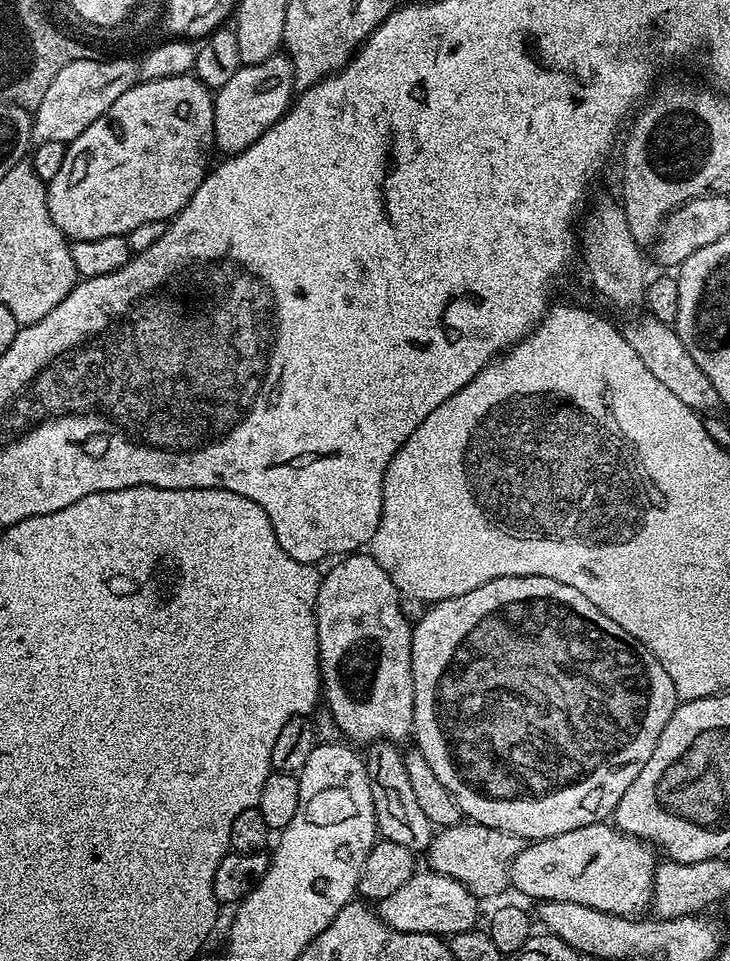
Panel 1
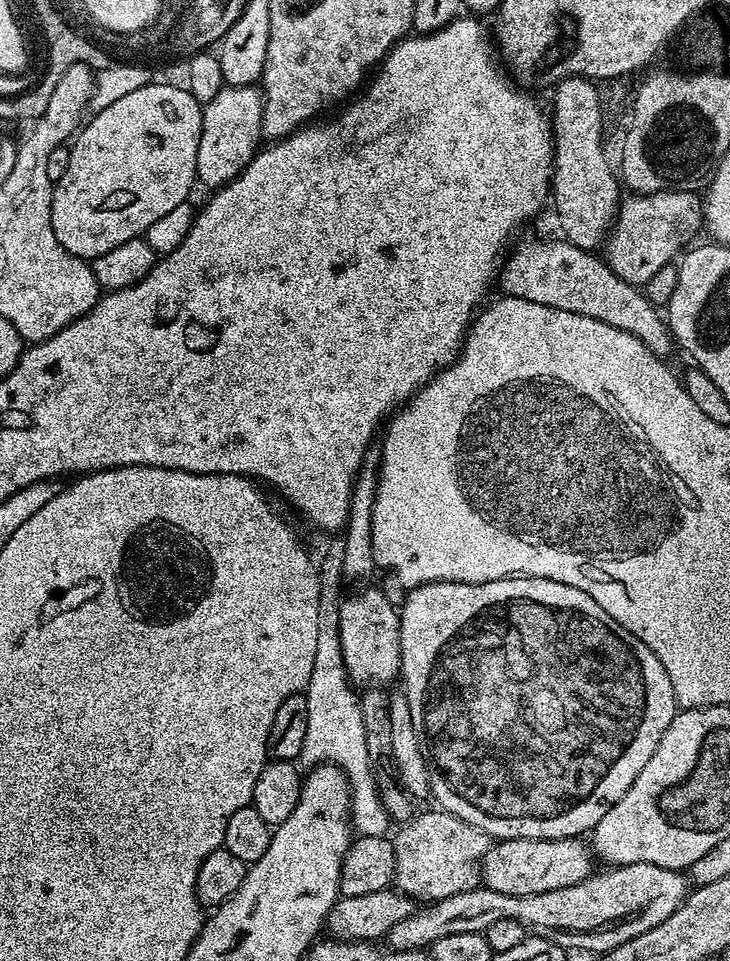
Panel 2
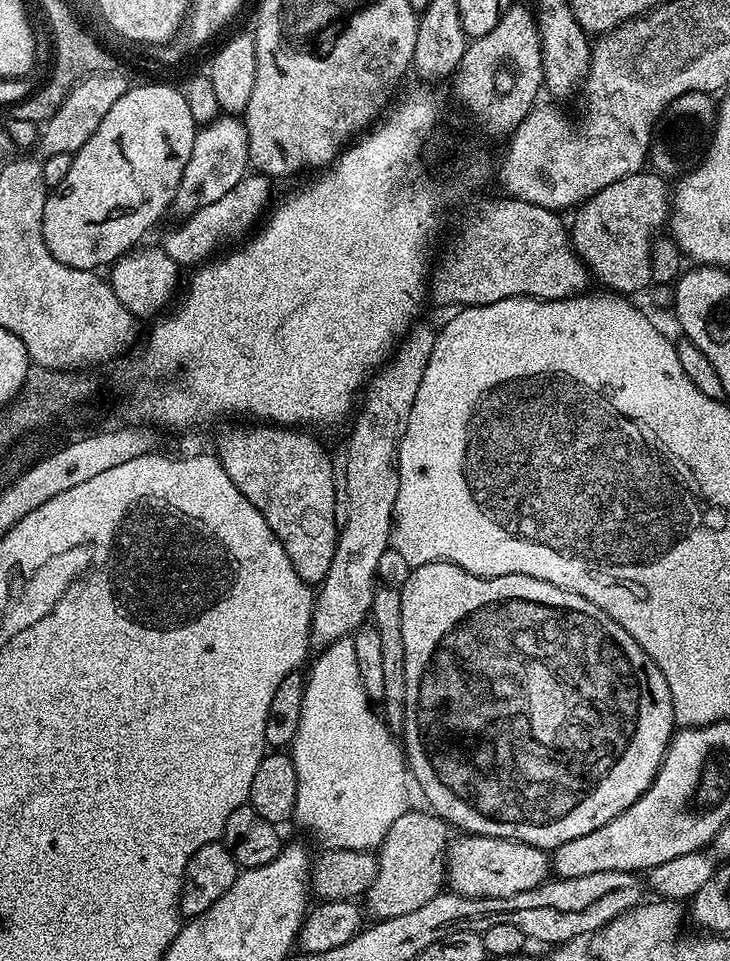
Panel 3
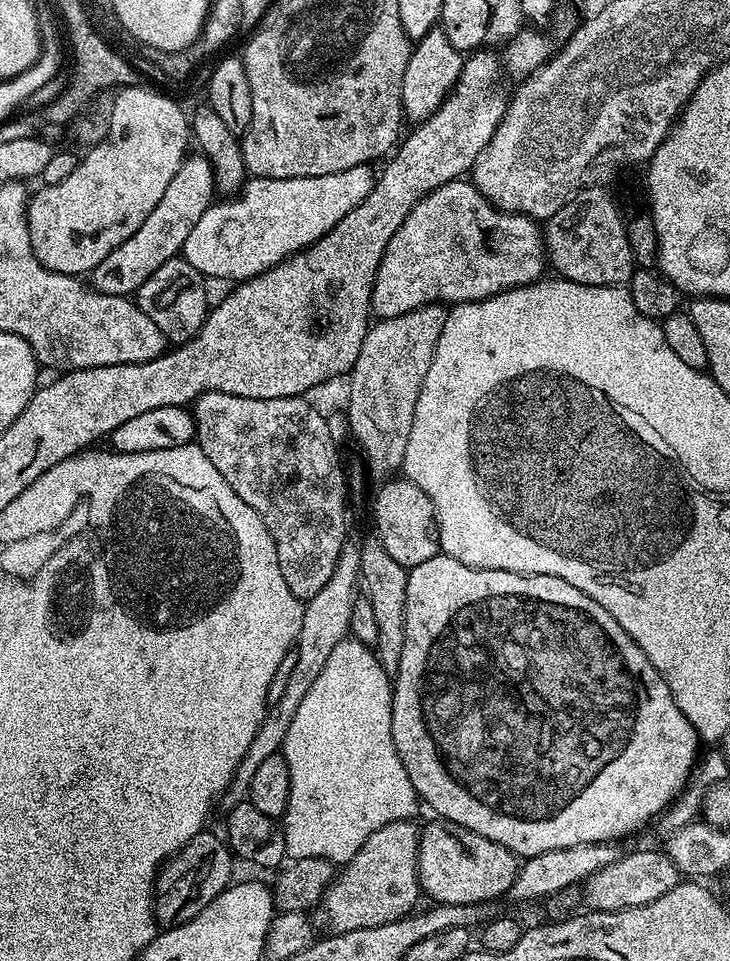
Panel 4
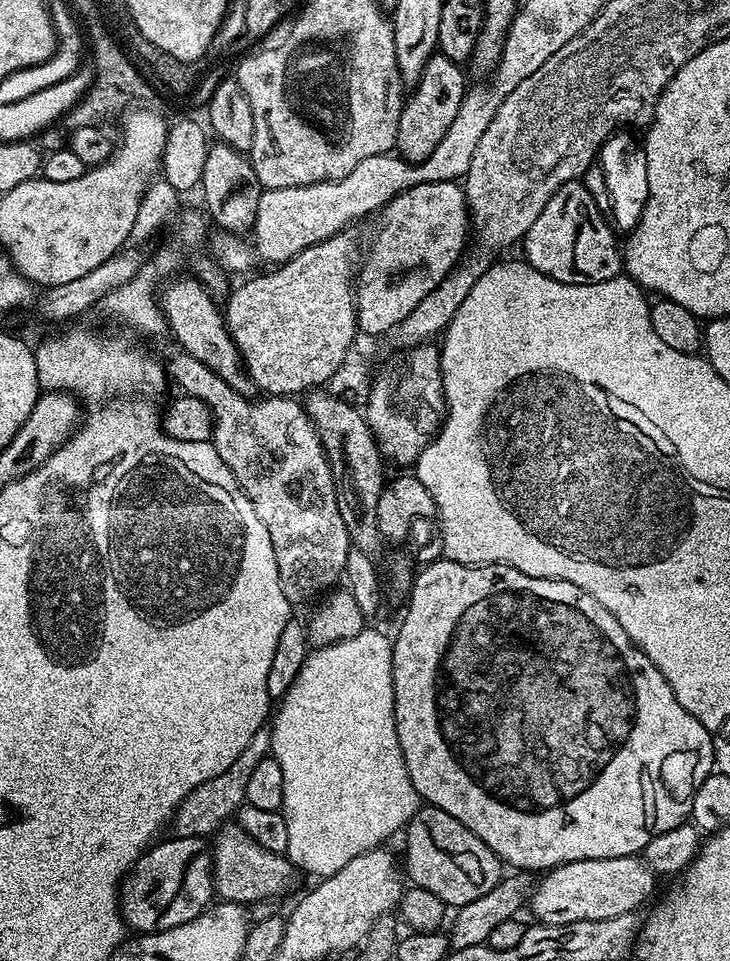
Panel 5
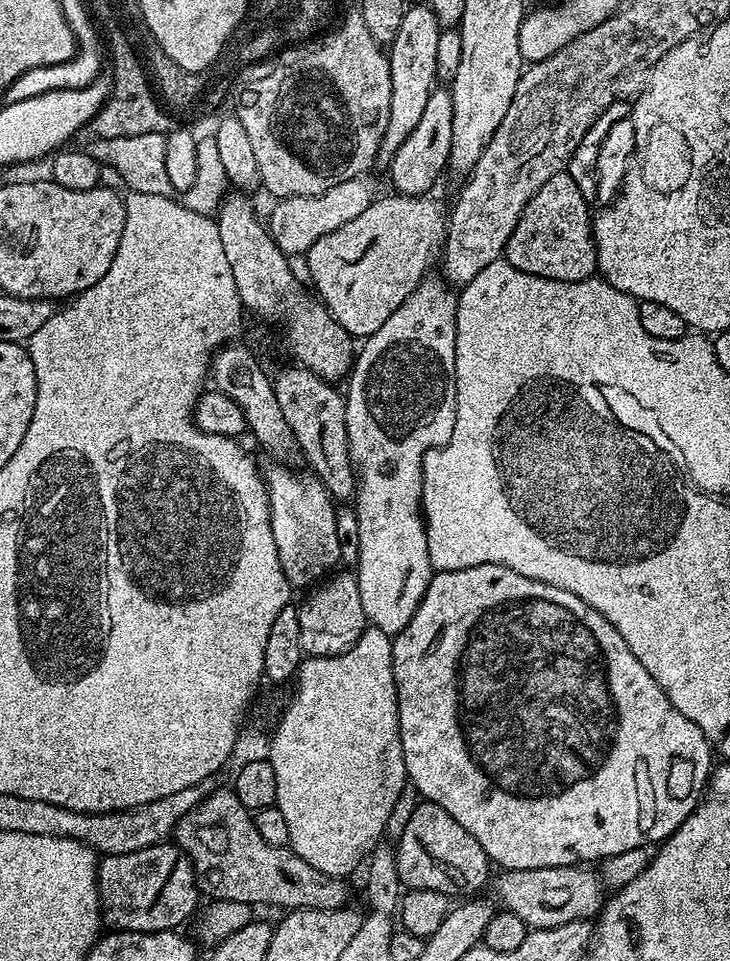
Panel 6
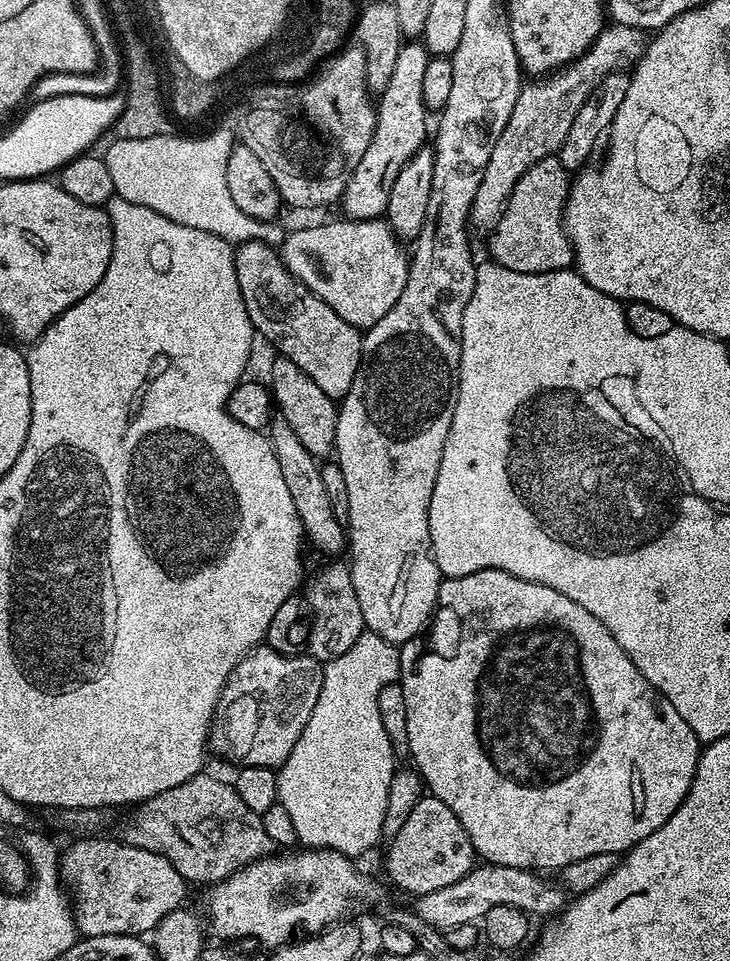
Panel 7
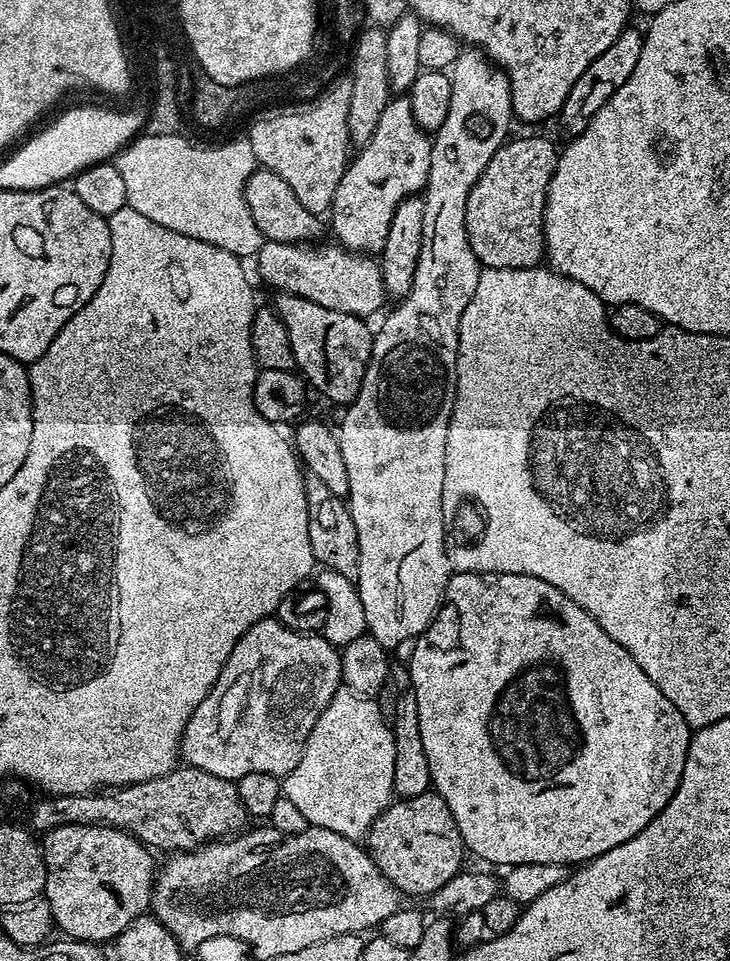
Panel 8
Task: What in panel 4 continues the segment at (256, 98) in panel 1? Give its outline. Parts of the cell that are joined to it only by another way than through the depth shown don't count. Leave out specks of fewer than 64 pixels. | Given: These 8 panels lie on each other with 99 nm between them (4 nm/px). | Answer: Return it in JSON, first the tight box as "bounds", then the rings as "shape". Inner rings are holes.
{"bounds":[90,154,216,297],"shape":[[[203,154],[189,155],[170,178],[170,186],[166,186],[166,194],[158,198],[158,206],[150,210],[146,222],[122,242],[90,273],[91,287],[102,294],[131,297],[142,286],[142,282],[162,266],[162,262],[177,259],[183,253],[186,238],[190,238],[190,230],[198,223],[198,218],[206,214],[206,210],[214,202],[216,192],[216,176]]]}

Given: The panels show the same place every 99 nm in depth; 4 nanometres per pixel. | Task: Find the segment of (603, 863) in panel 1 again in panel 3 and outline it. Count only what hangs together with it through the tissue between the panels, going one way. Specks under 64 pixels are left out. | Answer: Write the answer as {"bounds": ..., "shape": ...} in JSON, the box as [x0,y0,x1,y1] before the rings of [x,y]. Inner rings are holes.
{"bounds":[446,834,550,896],"shape":[[[460,834],[446,849],[446,880],[460,896],[509,896],[534,890],[550,876],[550,856],[545,849],[497,836]]]}

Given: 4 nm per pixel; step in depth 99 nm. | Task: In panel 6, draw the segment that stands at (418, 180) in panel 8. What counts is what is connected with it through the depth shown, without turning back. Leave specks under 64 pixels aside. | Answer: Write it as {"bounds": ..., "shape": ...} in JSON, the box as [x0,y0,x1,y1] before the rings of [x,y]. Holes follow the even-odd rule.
{"bounds":[378,3,441,166],"shape":[[[427,3],[405,7],[398,34],[394,34],[394,42],[387,49],[390,62],[390,122],[386,122],[386,134],[380,147],[378,160],[381,165],[386,166],[392,161],[398,146],[402,146],[410,130],[418,126],[418,118],[422,118],[426,102],[433,88],[437,87],[438,38],[441,31],[440,23]]]}

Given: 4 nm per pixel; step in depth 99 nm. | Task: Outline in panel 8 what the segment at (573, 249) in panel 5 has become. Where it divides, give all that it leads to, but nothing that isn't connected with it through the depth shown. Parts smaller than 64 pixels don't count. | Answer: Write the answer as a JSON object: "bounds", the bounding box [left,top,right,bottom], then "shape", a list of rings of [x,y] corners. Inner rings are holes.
{"bounds":[466,136,560,268],"shape":[[[524,136],[521,140],[515,140],[515,138],[509,139],[496,151],[494,158],[490,158],[486,170],[482,170],[478,182],[470,190],[470,198],[466,198],[466,234],[470,238],[470,250],[474,250],[474,254],[478,258],[480,265],[485,268],[535,268],[545,259],[544,207],[546,206],[546,194],[548,193],[548,187],[550,186],[550,178],[558,166],[559,157],[560,153],[557,145],[552,145],[546,137]]]}

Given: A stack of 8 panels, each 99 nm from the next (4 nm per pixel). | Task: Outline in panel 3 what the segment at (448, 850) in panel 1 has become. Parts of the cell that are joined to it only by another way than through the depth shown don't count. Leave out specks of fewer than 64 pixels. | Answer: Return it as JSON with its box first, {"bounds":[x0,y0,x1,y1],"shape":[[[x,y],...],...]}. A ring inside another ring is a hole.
{"bounds":[366,811,450,920],"shape":[[[406,811],[378,845],[380,869],[374,882],[368,887],[366,912],[376,920],[398,918],[398,914],[411,914],[440,895],[446,884],[446,849],[450,843],[450,828],[445,821],[431,811]]]}

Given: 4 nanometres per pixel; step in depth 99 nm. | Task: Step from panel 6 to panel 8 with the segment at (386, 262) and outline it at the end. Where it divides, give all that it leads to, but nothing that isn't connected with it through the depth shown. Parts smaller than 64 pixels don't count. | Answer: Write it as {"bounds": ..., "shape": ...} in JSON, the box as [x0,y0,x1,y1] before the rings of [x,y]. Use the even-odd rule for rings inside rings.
{"bounds":[258,240,386,318],"shape":[[[265,240],[258,253],[260,276],[270,287],[276,288],[277,293],[289,292],[318,306],[326,306],[326,310],[369,318],[386,301],[380,265],[371,255],[335,247],[325,252],[311,252],[308,246]]]}

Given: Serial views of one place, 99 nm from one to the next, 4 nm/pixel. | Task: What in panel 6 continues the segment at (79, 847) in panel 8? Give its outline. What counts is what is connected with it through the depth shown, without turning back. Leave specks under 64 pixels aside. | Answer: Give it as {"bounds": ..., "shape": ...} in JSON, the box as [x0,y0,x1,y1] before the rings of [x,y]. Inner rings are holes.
{"bounds":[96,842,196,932],"shape":[[[161,842],[134,854],[105,855],[96,869],[96,885],[100,891],[100,914],[109,929],[118,932],[167,932],[179,929],[183,920],[191,921],[196,908],[196,872],[188,855],[172,842]]]}

